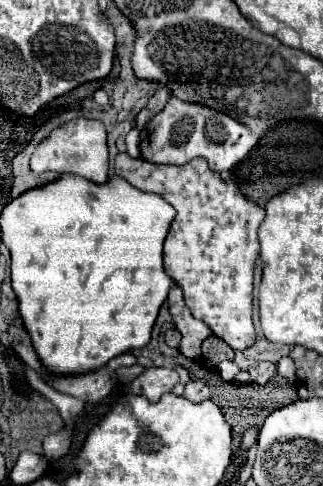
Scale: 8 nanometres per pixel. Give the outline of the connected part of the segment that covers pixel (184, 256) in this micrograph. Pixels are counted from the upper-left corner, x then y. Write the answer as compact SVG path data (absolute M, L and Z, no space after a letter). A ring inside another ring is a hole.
M117 154L115 174L127 180L131 186L161 194L175 210L177 216L165 238L165 272L183 290L185 304L197 320L203 320L217 338L225 340L233 350L245 350L255 344L253 326L253 264L259 256L257 230L265 218L265 208L245 198L235 180L223 180L219 172L211 170L205 158L193 158L183 166L155 164L143 158L131 158L129 154Z

